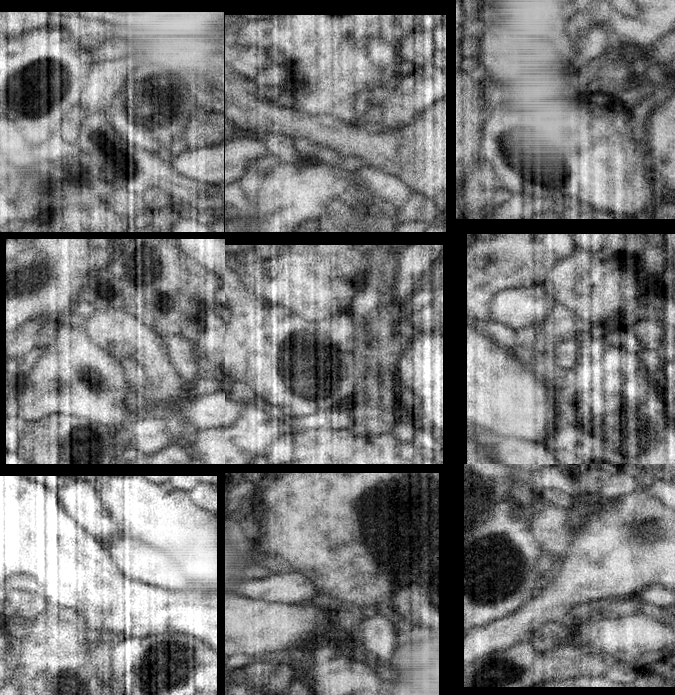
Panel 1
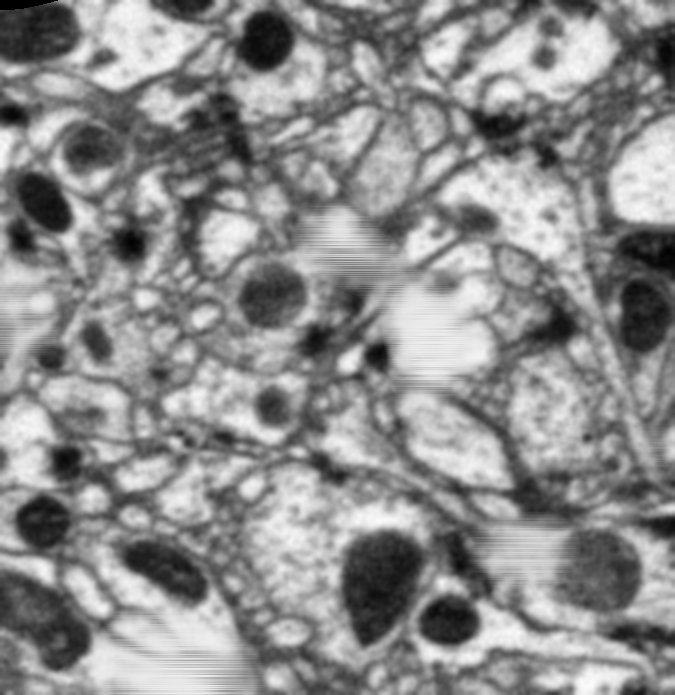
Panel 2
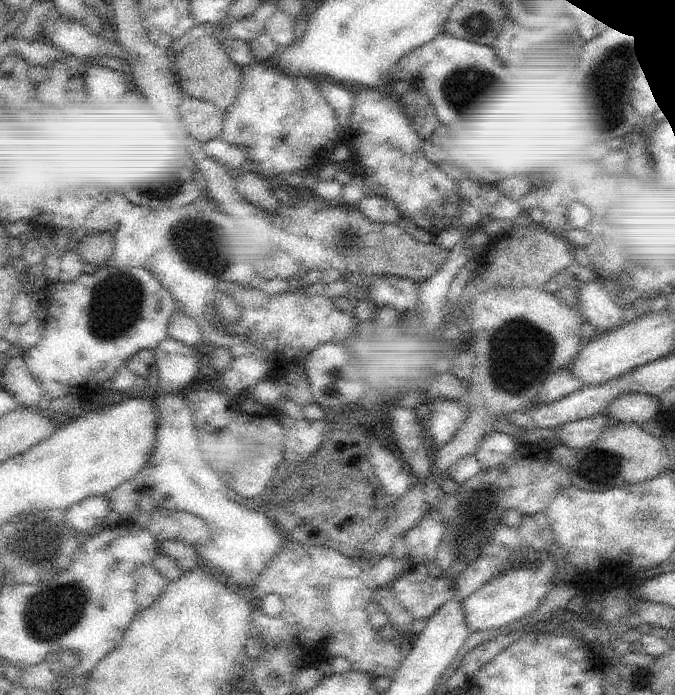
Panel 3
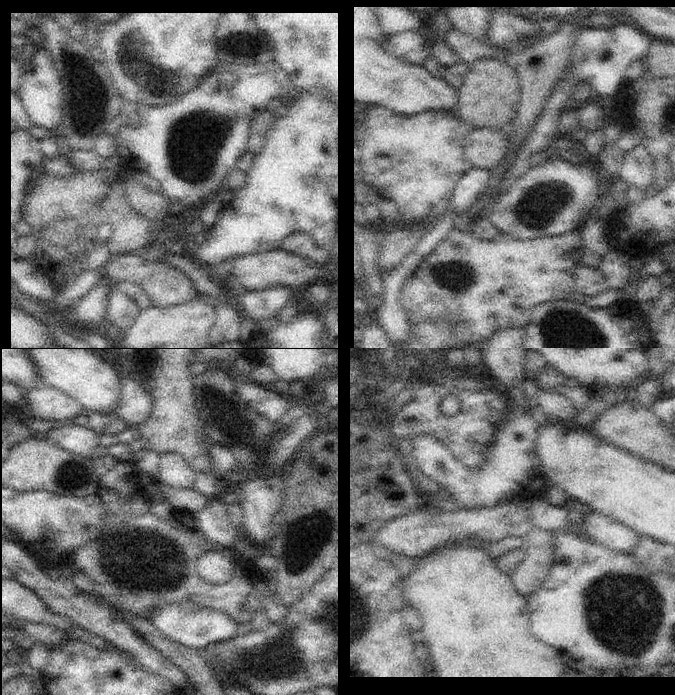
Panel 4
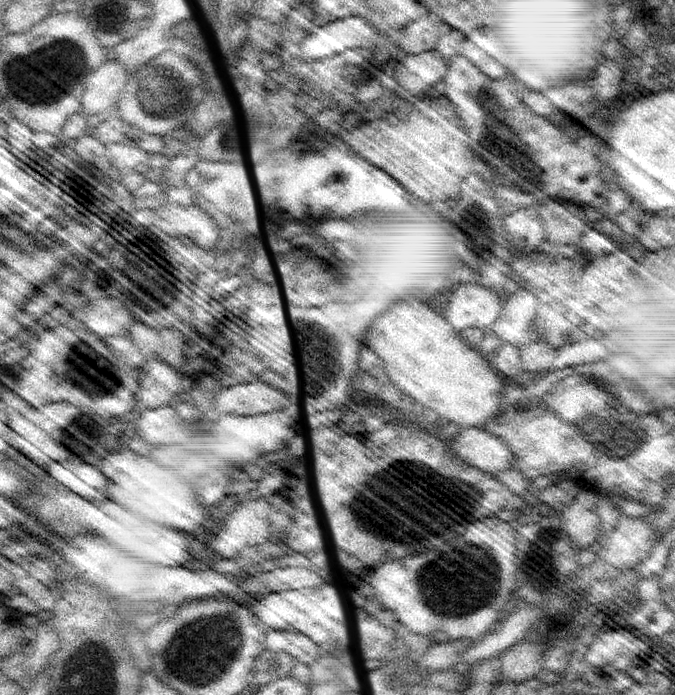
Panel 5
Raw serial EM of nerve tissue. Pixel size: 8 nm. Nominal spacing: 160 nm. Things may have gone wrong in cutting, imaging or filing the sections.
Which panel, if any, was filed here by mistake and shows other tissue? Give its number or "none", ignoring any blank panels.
none

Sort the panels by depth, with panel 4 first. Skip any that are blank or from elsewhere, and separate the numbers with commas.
4, 3, 2, 1, 5

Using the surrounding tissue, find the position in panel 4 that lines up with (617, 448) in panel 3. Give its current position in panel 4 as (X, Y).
(52, 452)

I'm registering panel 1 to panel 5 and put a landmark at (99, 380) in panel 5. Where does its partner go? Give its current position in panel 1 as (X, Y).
(97, 389)

